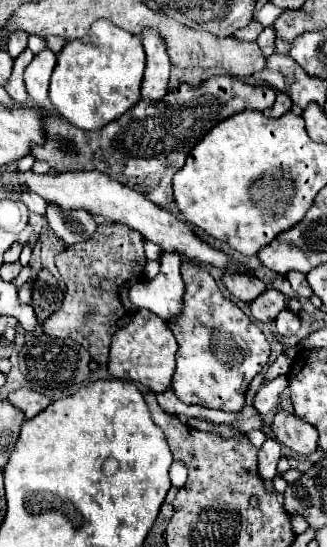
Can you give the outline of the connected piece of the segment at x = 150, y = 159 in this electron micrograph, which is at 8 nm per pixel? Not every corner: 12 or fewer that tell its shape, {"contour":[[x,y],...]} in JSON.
{"contour":[[231,76],[139,100],[97,132],[45,108],[35,160],[173,202],[171,178],[223,118],[275,90]]}

